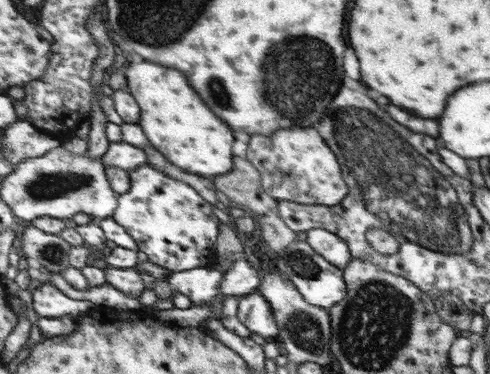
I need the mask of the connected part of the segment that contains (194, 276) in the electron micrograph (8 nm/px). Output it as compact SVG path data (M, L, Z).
M210 265L185 272L171 271L167 281L173 290L186 295L192 305L212 305L220 295L223 276L215 265Z

